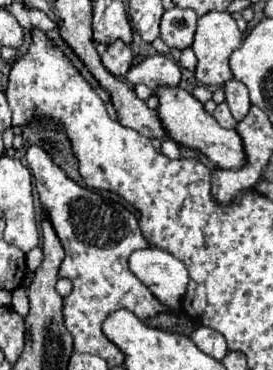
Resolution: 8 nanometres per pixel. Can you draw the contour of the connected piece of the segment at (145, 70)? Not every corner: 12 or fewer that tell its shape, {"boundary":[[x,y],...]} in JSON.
{"boundary":[[163,54],[131,66],[125,80],[157,88],[181,82],[181,66]]}

